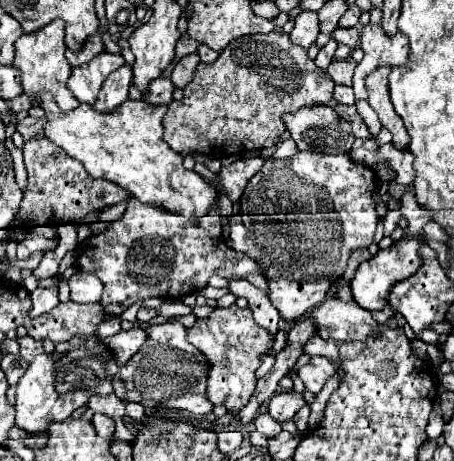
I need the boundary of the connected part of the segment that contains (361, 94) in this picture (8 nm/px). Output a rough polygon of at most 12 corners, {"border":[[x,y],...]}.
{"border":[[366,25],[364,59],[354,73],[354,95],[366,99],[366,77],[382,65],[402,65],[410,51],[402,33],[386,37]]}

